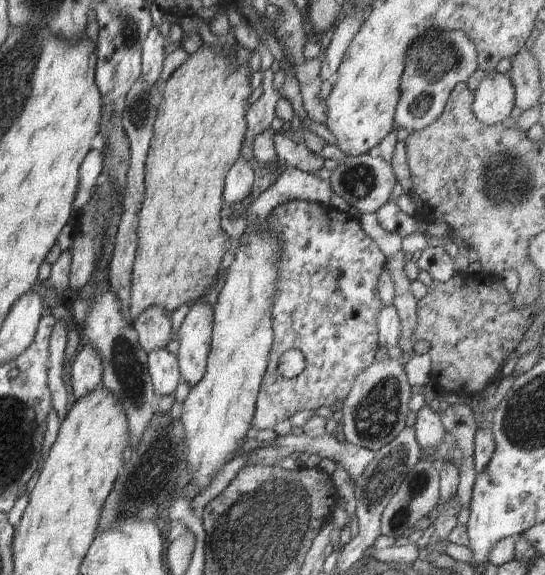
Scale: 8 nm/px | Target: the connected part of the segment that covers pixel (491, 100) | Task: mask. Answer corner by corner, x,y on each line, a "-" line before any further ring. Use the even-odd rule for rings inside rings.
489,72
475,90
474,116
485,125
501,123
515,107
515,96
514,85
507,74

